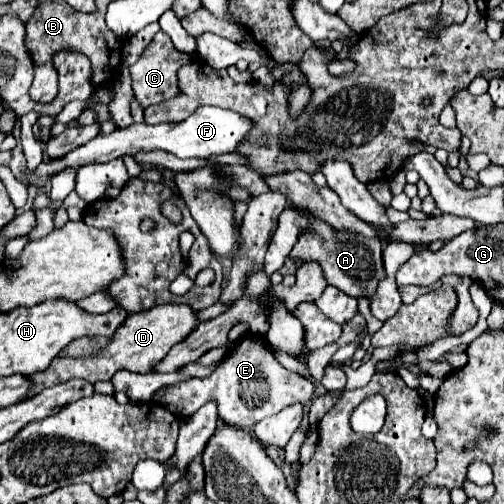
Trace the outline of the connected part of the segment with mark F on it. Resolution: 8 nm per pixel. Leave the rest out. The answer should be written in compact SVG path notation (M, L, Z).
M202 106L190 118L186 118L184 122L178 122L178 124L156 124L156 126L132 124L132 126L122 128L122 130L116 128L112 134L96 136L88 144L80 146L78 150L72 150L70 154L66 154L62 158L42 162L36 170L26 168L20 182L26 186L32 186L32 188L44 188L48 178L56 176L58 172L62 172L66 168L80 168L80 166L88 166L88 164L106 164L106 162L112 162L116 158L132 156L138 152L150 152L150 150L164 150L164 152L170 152L178 158L208 158L212 154L236 152L242 138L248 136L252 126L254 124L248 118L242 118L240 114L236 114L232 110Z

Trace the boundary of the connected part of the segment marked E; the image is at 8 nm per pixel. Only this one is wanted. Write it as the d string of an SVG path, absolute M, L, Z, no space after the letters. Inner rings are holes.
M252 334L240 338L234 350L222 360L222 364L208 378L192 378L182 384L169 386L160 404L178 416L188 417L194 414L208 400L218 404L218 414L224 422L238 428L252 428L260 420L278 414L282 408L300 402L306 404L314 394L314 384L308 378L302 378L274 358L268 350L268 344L262 338Z

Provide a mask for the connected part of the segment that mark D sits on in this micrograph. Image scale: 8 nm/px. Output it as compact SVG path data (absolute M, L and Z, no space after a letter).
M164 304L164 306L154 306L148 312L136 312L128 314L126 322L122 328L114 332L114 338L108 346L104 346L98 354L92 356L80 356L80 358L68 358L68 356L58 356L42 374L32 374L32 390L26 394L26 398L40 394L40 390L66 382L70 378L84 378L90 384L98 380L112 380L114 372L118 370L128 370L128 372L138 372L146 374L152 370L156 362L160 362L174 344L182 342L194 328L198 326L196 312L190 310L186 304Z

